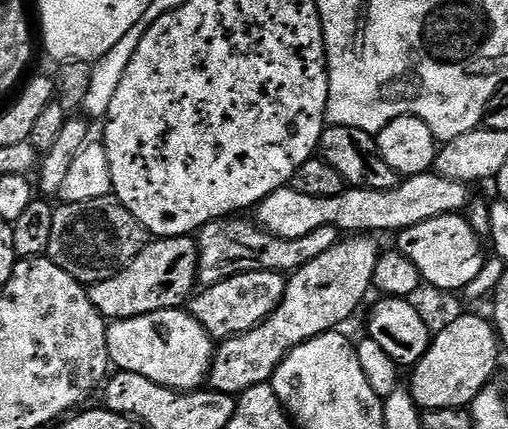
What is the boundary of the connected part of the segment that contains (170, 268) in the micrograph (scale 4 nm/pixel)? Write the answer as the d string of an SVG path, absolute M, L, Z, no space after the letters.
M193 237L159 238L143 246L141 252L108 280L93 283L88 293L92 304L107 320L144 316L157 310L177 310L195 293L194 281L199 281L199 252L198 243Z

